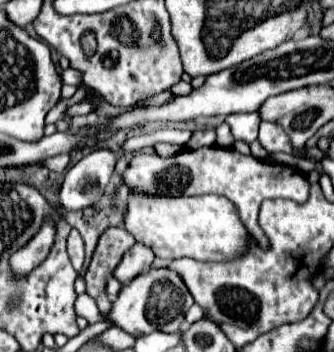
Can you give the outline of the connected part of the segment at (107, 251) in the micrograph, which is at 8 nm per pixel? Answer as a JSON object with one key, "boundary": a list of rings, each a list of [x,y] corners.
{"boundary":[[[123,227],[105,229],[105,233],[99,237],[93,259],[85,273],[85,283],[87,283],[87,295],[95,299],[101,313],[109,311],[109,299],[105,293],[105,281],[107,281],[105,275],[113,273],[113,269],[119,265],[125,251],[133,247],[133,243],[135,243],[133,235],[127,233]]]}

